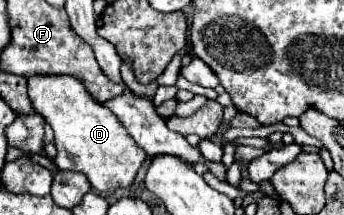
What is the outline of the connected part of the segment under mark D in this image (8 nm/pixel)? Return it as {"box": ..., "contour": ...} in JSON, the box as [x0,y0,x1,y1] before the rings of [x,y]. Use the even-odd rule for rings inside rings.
{"box":[27,74,148,192],"contour":[[[67,74],[31,76],[27,78],[27,90],[33,110],[37,110],[55,132],[55,164],[61,170],[85,174],[95,192],[129,188],[133,184],[139,166],[148,157],[147,152],[125,134],[125,128],[111,110],[95,102],[79,78]]]}

